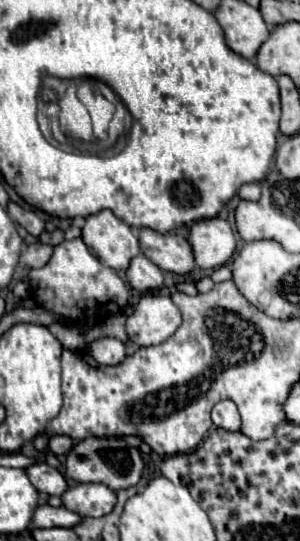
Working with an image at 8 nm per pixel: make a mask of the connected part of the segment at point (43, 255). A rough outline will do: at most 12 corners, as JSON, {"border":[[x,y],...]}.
{"border":[[44,243],[26,245],[20,267],[44,267],[52,247]]}

